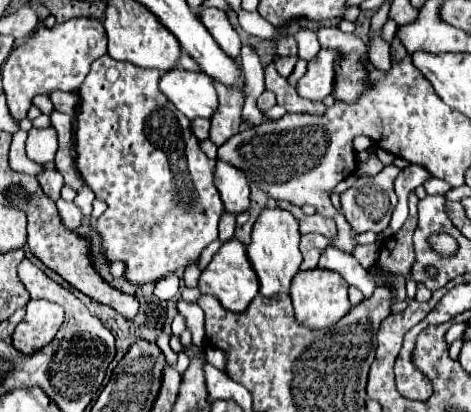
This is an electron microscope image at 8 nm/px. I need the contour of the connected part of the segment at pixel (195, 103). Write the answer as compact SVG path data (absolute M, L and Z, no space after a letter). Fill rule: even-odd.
M171 69L161 75L159 81L161 93L189 119L205 117L217 111L217 95L211 85L211 79L203 73L193 73L185 69Z

